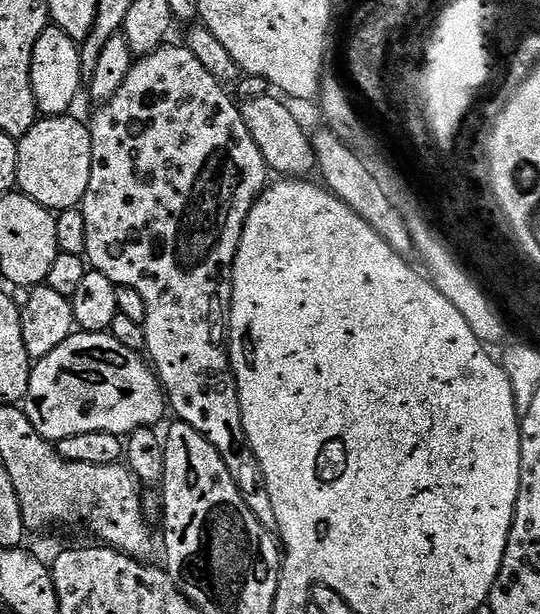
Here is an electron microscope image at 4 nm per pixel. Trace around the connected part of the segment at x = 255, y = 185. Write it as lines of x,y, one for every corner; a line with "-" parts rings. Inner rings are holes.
165,46
154,50
149,56
141,56
135,61
122,86
114,98
99,105
95,110
96,117
90,120
92,134
92,161
90,162
90,186
86,186
84,199
78,207
82,218
86,218
86,250
84,256
91,271
104,274
117,288
133,288
142,294
142,302
146,302
146,318
144,319
144,337
146,338
146,356
150,361
160,386
164,390
167,407
179,423
194,426
218,455
226,462
226,470
230,470
230,478
238,486
242,494
242,502
250,506
250,514
262,522
262,526
275,530
278,518
274,518
274,505
270,502
270,494
264,485
262,466
258,466
258,458
250,446
250,438
246,438
246,430
242,426
242,410
238,402
238,386
232,373
232,363
228,357
228,310
232,302
232,267
238,250
238,242
242,238
242,230
254,202
260,197
270,180
270,169
263,160
262,151
251,137
246,122
240,113
241,105
231,95
227,96
219,80
216,80
198,62
198,58
185,46
171,48

